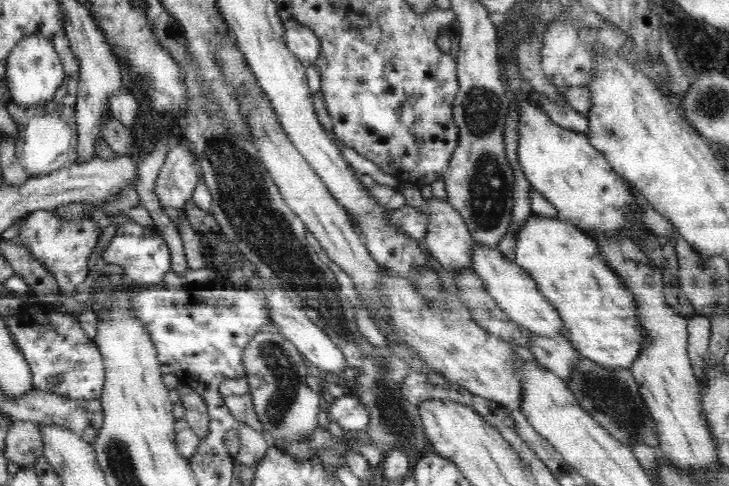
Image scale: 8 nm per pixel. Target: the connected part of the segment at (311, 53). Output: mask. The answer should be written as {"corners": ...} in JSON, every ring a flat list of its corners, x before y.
{"corners":[[291,19,284,24,284,41,288,49,300,59,304,66,311,66,319,57,320,41,316,33,306,25]]}

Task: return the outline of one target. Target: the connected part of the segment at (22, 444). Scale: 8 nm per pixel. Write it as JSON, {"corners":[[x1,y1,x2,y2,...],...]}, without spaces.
{"corners":[[13,421,6,436,4,455,8,462,14,462,21,468,32,468,43,455,44,439,40,425,30,421]]}

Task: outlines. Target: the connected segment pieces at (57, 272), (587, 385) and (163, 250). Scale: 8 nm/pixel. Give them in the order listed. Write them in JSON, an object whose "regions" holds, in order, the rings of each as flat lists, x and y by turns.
{"regions":[[[37,210,24,218,23,222,16,222,10,226,1,238,24,246,46,270,50,271,58,282,60,291,66,296,75,294,77,286,86,280,90,271,88,261,101,233,101,228,93,219,64,221,52,211]],[[579,356,579,358,581,360,570,370,572,378,565,382,568,389,574,393,580,407,590,413,594,421,600,423,614,439,624,445,632,446,638,441,646,441,648,445,659,448,654,421,640,396,638,385,630,369,610,370,600,367,586,357]],[[125,222,118,226,116,235,106,247,101,260,104,264,120,265,124,272,139,287,149,284,161,284,164,274,171,271,171,252,160,232,156,228,140,226,136,222]]]}

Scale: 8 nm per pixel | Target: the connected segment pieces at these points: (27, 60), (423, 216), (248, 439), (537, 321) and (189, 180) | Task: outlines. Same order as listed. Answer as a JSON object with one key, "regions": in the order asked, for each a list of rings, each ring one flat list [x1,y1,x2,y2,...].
{"regions":[[[30,35,20,40,6,59,4,77,9,86,10,101,19,105,30,106,53,100,65,76,62,59,57,55,55,46,41,35]],[[404,205,390,211,390,217,387,218,391,226,416,240,425,238,428,233,430,218,424,208]],[[240,423,237,430,241,445,234,456,236,462,238,462,239,466,255,468,256,464,263,459,270,444,261,432,257,432,246,423]],[[475,242,471,268,478,273,485,285,485,290,506,312,510,320,527,328,531,334,536,336,564,337,566,327,564,327,564,321,562,321,558,309,552,307,552,303,539,292,536,282,521,266,502,257,497,246,480,245,480,243]],[[178,139,177,143,169,150,155,182,155,193,163,207,171,206,172,208,182,209,185,202,192,199,192,193,198,183,198,172,196,170,198,168,194,164,192,153,182,144,182,139]]]}

